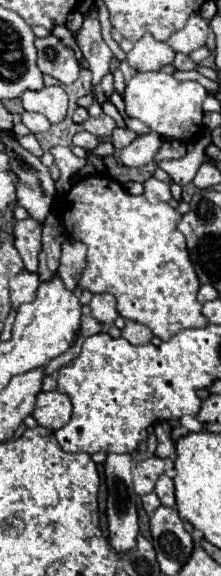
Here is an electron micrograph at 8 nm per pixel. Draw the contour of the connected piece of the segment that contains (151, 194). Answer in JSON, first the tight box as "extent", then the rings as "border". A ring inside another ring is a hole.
{"extent":[143,178,173,204],"border":[[[149,178],[143,182],[143,196],[151,202],[151,204],[157,204],[157,202],[169,202],[173,196],[171,196],[171,190],[169,190],[169,184],[157,180],[157,178]]]}

